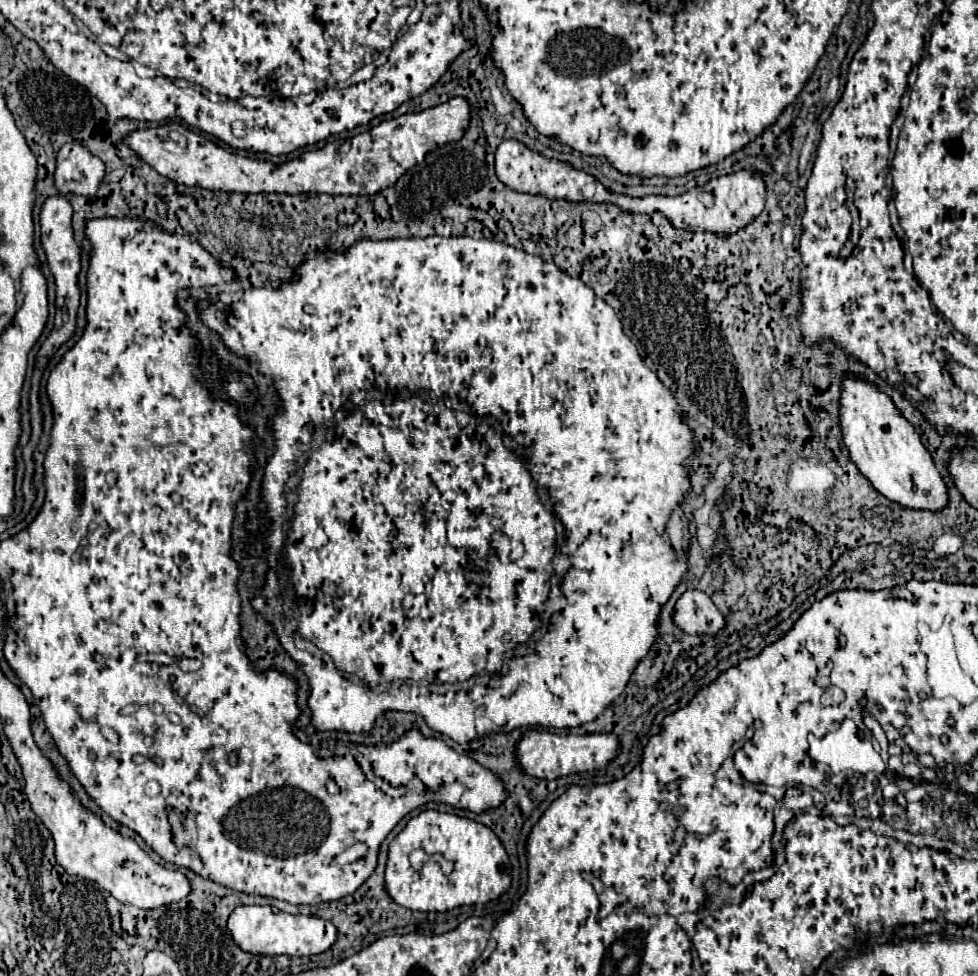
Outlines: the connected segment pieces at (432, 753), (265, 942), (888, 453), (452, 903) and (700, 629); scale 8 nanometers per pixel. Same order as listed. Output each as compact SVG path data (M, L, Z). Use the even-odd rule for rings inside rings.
M409 731L405 737L391 743L389 747L363 747L363 755L369 757L369 763L373 765L375 775L383 777L389 785L395 785L395 787L407 785L413 777L423 781L425 791L433 791L435 787L441 787L453 781L463 783L465 791L461 795L459 809L485 813L489 809L497 809L507 799L507 789L495 773L489 773L489 769L485 769L483 765L477 765L477 761L473 761L471 757L457 753L441 739L425 739L419 731Z
M237 907L233 917L229 917L229 931L233 941L249 953L257 955L289 955L289 957L303 957L303 955L317 955L327 951L337 941L337 927L321 917L313 915L291 915L283 913L275 907Z
M855 379L843 381L841 427L851 461L881 495L915 511L929 509L931 513L939 513L947 507L949 491L929 451L923 447L913 425L899 415L893 401L875 385Z
M423 811L413 817L407 827L391 841L389 859L385 869L385 889L393 901L411 911L449 911L461 905L489 903L503 895L511 887L511 863L503 843L497 835L471 819L457 817L453 813ZM413 849L425 849L431 853L443 853L445 859L453 861L453 873L445 875L439 863L423 863L421 869L413 869L409 853Z
M689 589L681 595L675 605L673 621L687 635L717 635L727 625L721 611L709 603L707 595L699 589Z

